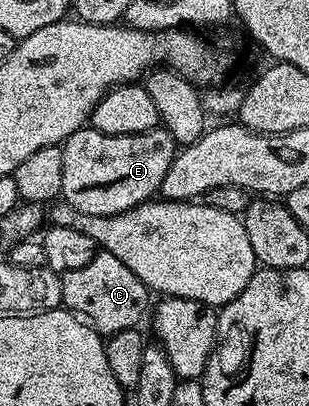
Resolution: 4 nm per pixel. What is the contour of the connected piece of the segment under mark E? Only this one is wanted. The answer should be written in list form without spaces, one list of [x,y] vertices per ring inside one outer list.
[[[84,127],[69,135],[61,148],[62,200],[79,213],[109,217],[152,200],[162,190],[163,180],[177,152],[173,135],[162,127],[116,137]]]

